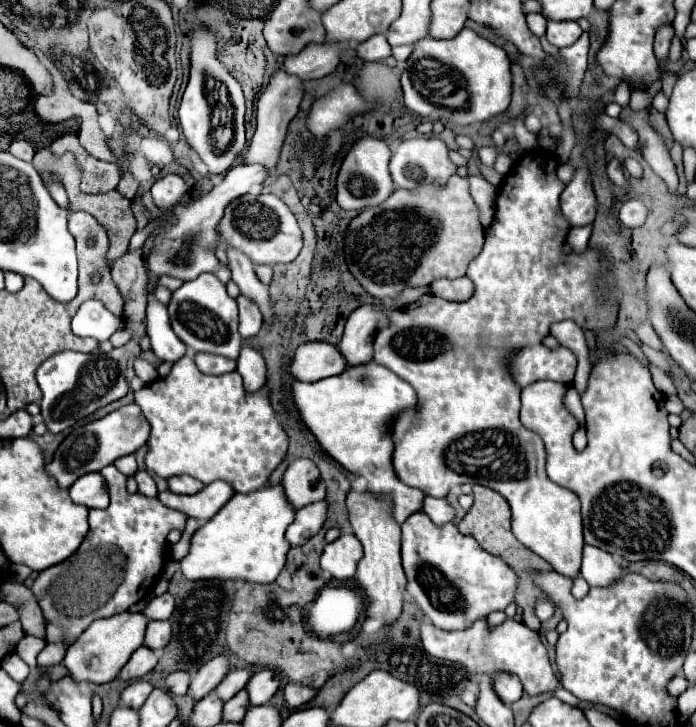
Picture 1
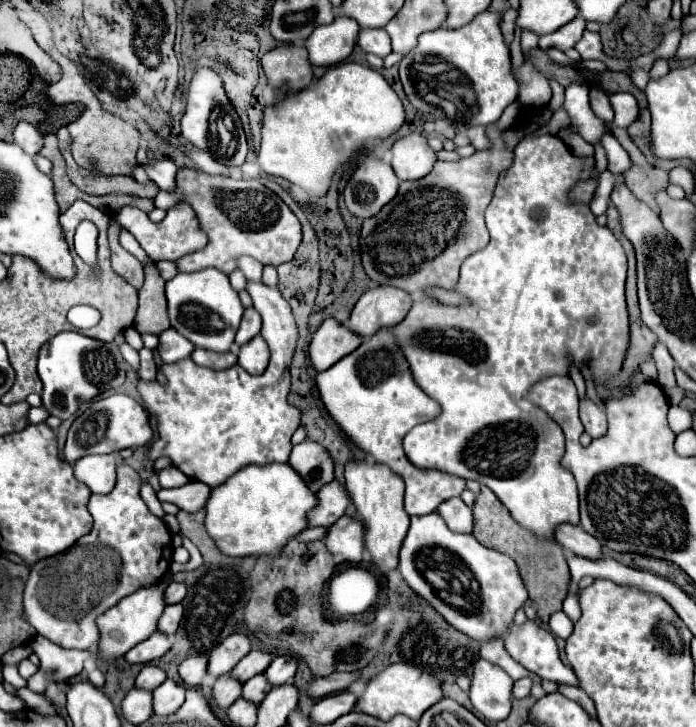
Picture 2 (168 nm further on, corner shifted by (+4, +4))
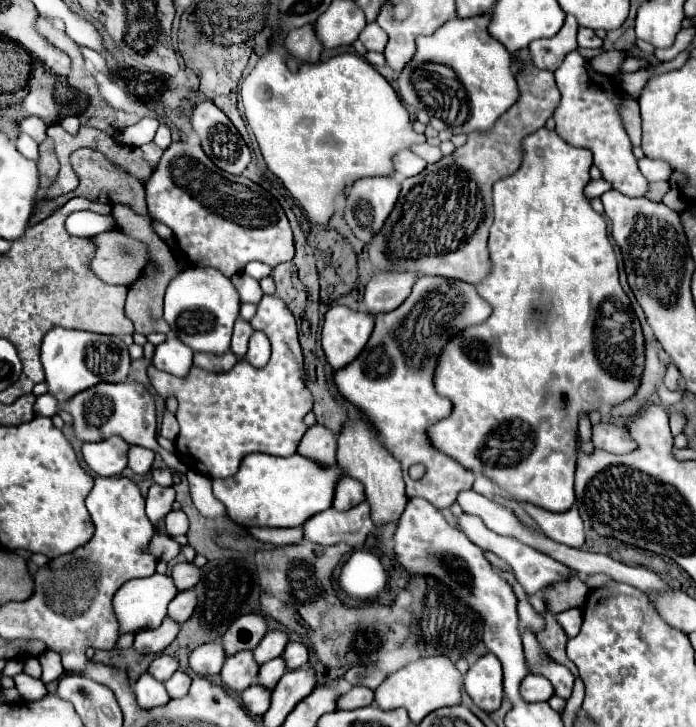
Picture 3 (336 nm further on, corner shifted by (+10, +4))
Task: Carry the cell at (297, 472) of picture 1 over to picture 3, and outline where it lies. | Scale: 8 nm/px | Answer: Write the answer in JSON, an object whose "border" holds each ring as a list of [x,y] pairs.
{"border":[[[313,425],[307,429],[307,433],[303,435],[297,453],[311,457],[315,461],[319,461],[321,465],[335,465],[335,453],[337,453],[337,435],[323,427],[323,425]]]}

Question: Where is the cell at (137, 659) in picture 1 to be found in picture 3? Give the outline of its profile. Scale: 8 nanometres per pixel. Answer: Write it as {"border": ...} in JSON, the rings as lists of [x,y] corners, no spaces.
{"border":[[[165,617],[159,627],[139,631],[135,635],[133,647],[139,653],[161,653],[165,647],[169,647],[173,643],[179,629],[181,629],[181,625],[177,621],[173,621],[171,617]]]}

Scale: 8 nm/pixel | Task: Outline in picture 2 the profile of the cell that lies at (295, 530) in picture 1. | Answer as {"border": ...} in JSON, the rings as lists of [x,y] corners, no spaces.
{"border":[[[331,481],[317,493],[317,505],[307,513],[307,525],[331,527],[339,517],[343,517],[347,505],[347,491],[337,481]]]}

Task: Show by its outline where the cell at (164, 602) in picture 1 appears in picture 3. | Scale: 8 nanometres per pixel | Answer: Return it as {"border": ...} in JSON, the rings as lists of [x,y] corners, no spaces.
{"border":[[[177,563],[171,571],[171,577],[175,579],[179,591],[191,589],[199,581],[199,567],[193,565],[193,563]]]}

